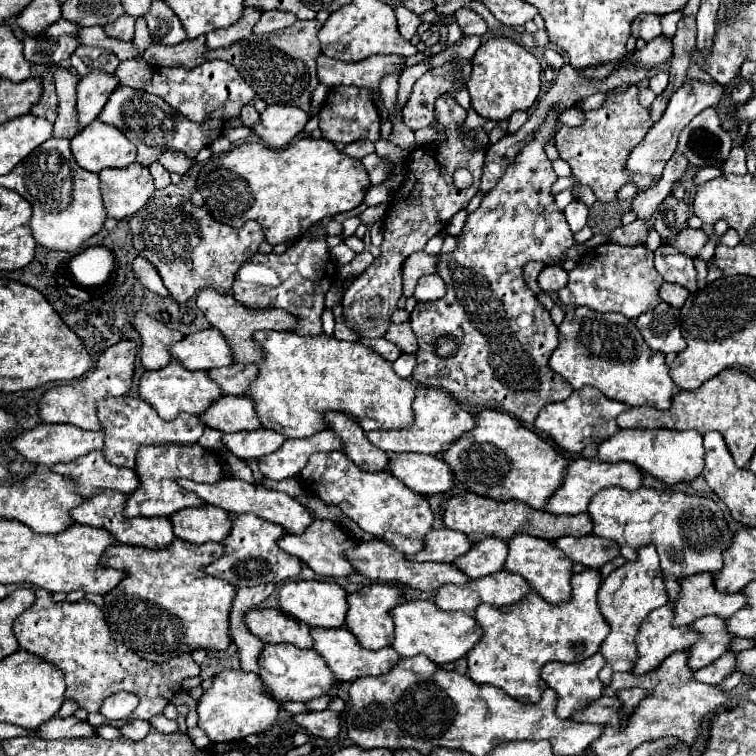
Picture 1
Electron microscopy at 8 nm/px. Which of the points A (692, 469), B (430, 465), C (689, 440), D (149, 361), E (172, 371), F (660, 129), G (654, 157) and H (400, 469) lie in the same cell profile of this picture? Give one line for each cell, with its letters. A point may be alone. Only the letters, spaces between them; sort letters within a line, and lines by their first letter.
A C
B H
D
E
F G

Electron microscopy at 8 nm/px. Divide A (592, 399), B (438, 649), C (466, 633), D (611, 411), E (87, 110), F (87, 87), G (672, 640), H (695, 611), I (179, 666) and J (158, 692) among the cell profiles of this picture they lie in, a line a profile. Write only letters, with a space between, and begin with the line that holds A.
A D
B C
E F
G
H
I J

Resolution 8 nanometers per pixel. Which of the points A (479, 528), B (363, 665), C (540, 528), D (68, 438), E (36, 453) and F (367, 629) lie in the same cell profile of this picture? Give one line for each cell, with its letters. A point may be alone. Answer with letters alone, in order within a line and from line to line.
A C
B
D E
F

